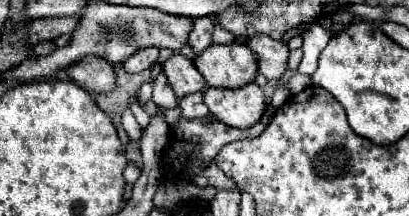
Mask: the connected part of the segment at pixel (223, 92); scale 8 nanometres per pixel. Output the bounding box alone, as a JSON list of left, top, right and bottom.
[204,82,268,128]

